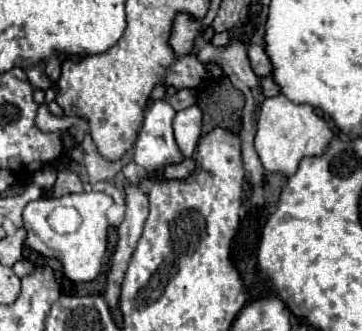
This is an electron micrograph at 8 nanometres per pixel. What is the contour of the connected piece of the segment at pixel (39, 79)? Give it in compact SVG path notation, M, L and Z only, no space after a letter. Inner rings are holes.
M41 66L29 68L29 70L25 70L25 74L27 74L29 82L33 84L33 88L39 88L39 90L47 90L47 88L51 88L51 84L53 84L49 78L45 78L45 74L43 74L43 68L41 68Z

